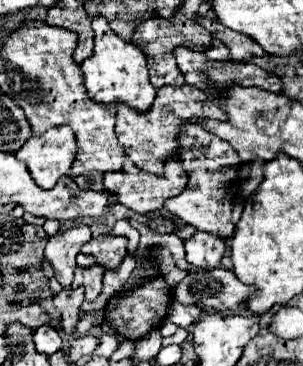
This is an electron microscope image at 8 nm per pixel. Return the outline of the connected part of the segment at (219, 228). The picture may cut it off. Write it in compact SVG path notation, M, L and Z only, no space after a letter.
M222 141L220 147L220 157L222 157L222 167L214 169L214 171L198 171L198 173L190 173L188 179L188 187L184 193L180 193L178 197L172 197L166 201L166 209L170 211L170 215L174 215L176 219L184 221L186 225L192 225L198 231L206 231L212 233L220 239L230 239L236 231L236 225L232 223L232 191L238 185L236 179L236 169L240 165L240 157L238 153L230 147L230 143Z

